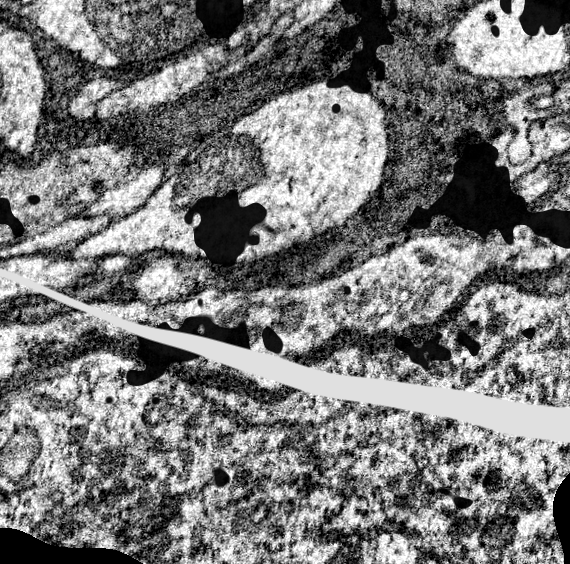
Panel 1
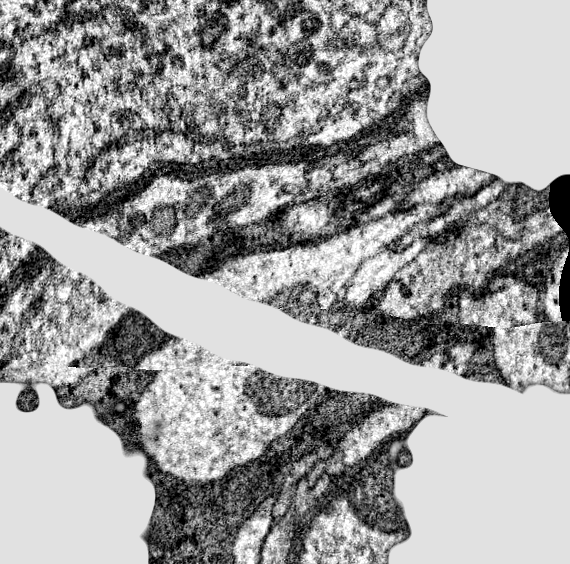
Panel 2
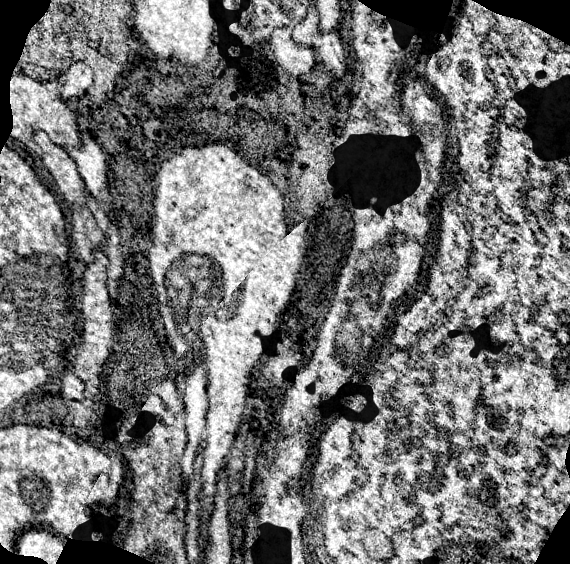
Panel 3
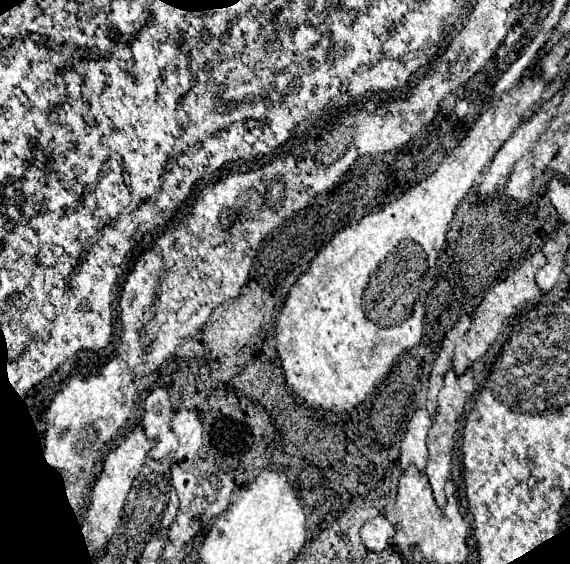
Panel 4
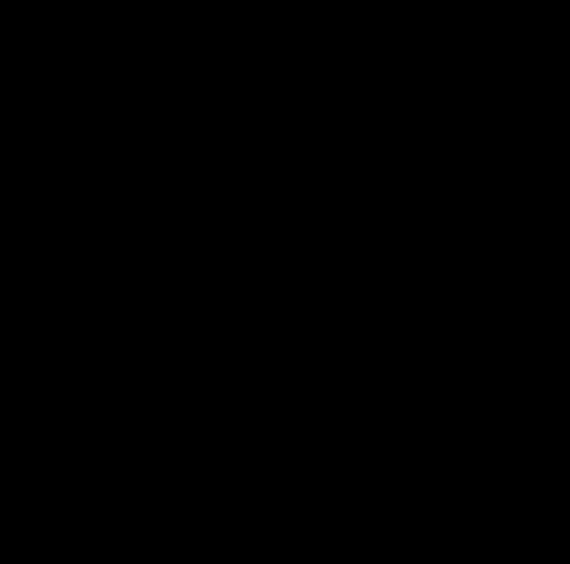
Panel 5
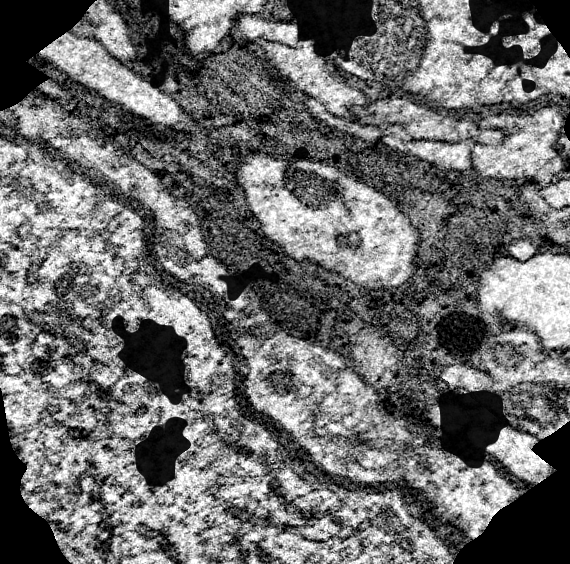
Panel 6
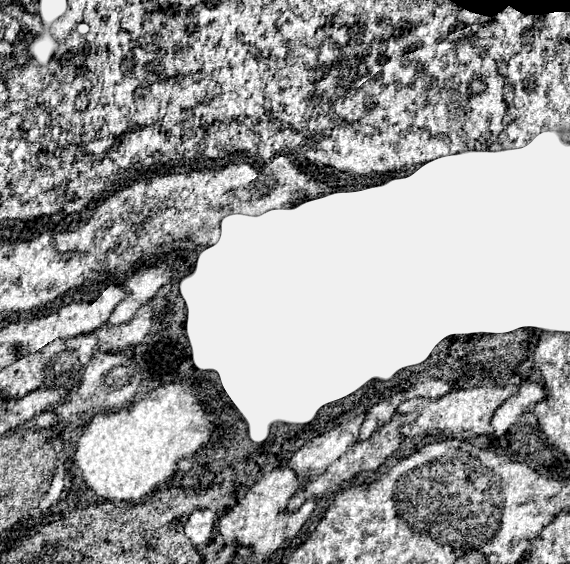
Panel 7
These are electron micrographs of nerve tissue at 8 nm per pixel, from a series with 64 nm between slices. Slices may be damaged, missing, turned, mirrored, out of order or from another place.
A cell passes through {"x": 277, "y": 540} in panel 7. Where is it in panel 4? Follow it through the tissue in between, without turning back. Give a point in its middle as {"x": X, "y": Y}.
{"x": 440, "y": 533}

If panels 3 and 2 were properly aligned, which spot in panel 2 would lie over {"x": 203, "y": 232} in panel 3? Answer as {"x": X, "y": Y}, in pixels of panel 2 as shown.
{"x": 233, "y": 412}

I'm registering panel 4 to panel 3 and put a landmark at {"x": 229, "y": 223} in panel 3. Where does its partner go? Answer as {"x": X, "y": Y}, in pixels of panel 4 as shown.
{"x": 326, "y": 333}

